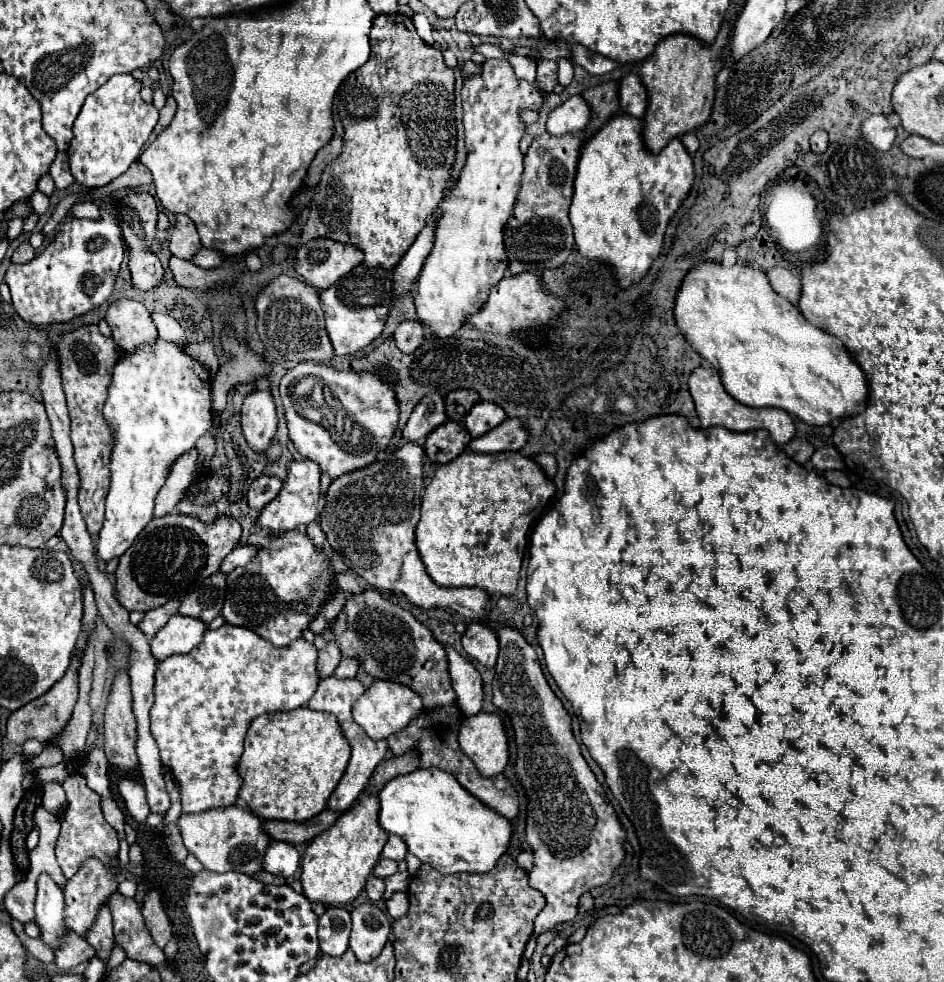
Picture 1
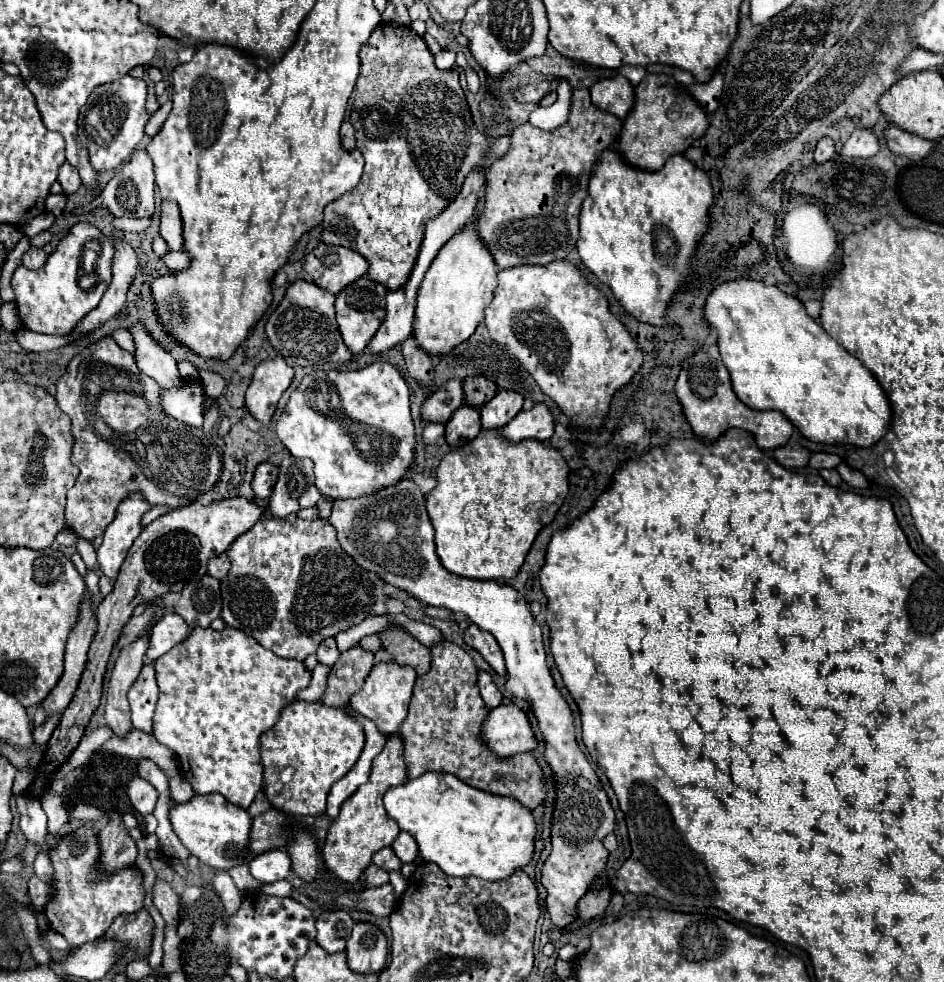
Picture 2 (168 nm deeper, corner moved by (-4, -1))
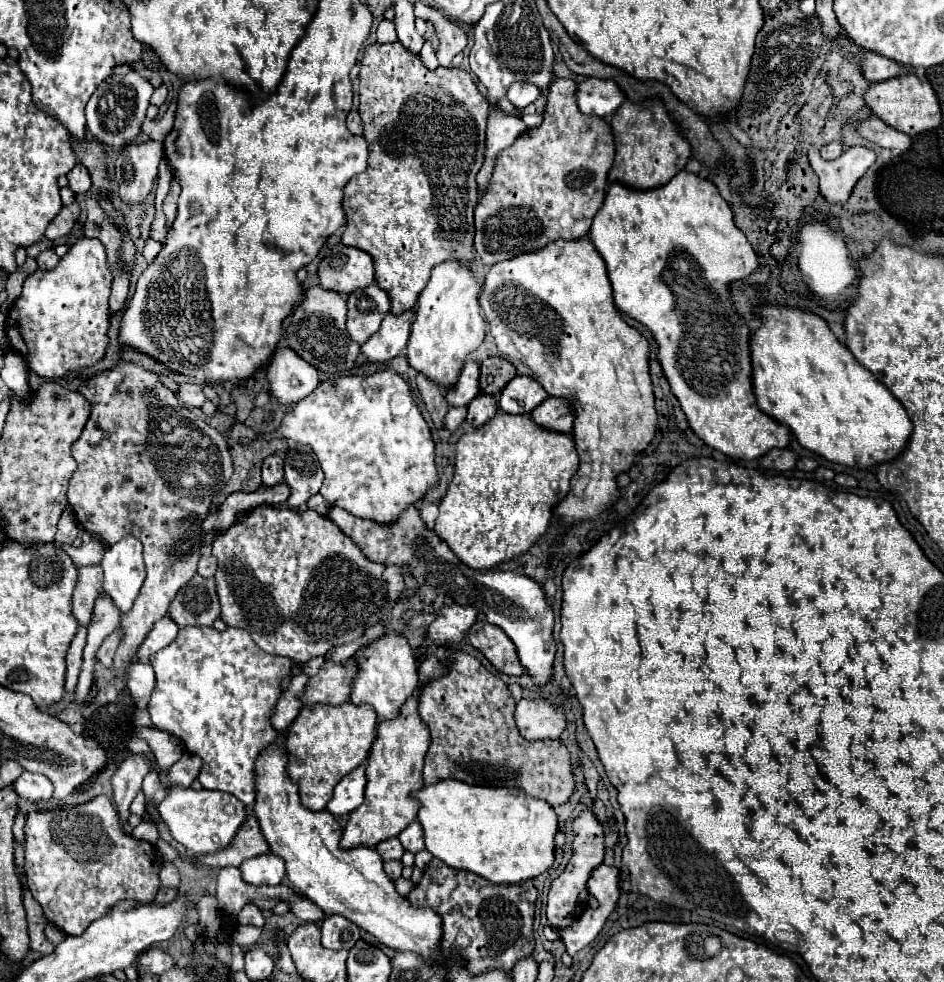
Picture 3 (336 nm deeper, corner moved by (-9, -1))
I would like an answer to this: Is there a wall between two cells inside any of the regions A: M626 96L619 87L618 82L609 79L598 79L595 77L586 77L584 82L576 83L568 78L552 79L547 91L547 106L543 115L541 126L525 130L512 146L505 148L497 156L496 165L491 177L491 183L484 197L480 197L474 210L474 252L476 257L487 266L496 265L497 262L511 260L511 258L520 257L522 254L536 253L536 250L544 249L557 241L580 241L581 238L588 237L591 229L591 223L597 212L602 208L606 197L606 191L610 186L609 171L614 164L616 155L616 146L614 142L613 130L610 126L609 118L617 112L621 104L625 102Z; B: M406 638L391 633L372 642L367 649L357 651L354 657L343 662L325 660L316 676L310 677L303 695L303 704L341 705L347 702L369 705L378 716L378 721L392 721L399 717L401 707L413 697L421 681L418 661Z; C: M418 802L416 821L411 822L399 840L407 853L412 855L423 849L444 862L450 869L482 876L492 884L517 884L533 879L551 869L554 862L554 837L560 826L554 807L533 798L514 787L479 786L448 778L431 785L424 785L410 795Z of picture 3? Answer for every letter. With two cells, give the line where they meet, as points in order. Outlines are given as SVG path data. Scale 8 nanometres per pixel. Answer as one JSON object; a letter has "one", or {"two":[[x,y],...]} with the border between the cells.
{"A":{"two":[[578,83],[576,85],[576,104],[579,109],[583,113],[608,118]]},"B":{"two":[[355,656],[358,671],[350,689],[350,700]]},"C":{"two":[[416,820],[422,829],[425,848]]}}

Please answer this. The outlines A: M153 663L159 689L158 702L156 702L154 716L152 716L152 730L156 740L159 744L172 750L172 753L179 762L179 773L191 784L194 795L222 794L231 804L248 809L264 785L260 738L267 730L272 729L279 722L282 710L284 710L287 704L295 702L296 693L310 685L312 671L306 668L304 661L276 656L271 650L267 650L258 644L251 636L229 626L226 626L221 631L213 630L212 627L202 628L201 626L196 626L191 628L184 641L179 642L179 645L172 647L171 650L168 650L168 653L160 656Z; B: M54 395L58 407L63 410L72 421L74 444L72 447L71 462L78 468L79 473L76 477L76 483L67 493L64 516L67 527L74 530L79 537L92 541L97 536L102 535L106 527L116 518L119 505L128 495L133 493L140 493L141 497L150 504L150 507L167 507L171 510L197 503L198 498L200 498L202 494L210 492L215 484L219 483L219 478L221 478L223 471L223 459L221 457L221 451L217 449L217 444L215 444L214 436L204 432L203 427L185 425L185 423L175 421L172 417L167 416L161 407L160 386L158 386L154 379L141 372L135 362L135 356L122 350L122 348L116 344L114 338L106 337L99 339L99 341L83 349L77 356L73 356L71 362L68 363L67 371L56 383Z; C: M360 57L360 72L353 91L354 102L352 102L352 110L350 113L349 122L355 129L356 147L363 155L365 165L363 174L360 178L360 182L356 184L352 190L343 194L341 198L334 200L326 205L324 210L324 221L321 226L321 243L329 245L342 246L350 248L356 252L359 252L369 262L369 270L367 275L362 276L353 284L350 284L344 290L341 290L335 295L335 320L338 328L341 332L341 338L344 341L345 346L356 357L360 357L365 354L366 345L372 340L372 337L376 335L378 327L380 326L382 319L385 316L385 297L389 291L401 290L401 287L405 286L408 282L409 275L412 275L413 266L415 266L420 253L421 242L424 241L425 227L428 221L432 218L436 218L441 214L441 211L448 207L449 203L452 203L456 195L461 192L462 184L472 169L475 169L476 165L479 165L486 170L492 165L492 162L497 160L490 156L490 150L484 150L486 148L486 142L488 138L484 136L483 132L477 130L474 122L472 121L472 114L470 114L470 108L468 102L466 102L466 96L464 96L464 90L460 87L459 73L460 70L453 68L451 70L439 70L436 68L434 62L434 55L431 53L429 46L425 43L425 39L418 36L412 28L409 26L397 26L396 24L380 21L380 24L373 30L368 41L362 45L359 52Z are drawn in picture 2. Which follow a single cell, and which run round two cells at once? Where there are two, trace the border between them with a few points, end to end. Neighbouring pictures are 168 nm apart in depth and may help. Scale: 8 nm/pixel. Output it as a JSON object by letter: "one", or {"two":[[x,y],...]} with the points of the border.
{"A":"one","B":"one","C":{"two":[[366,276],[369,276],[374,281],[378,281],[389,290]]}}

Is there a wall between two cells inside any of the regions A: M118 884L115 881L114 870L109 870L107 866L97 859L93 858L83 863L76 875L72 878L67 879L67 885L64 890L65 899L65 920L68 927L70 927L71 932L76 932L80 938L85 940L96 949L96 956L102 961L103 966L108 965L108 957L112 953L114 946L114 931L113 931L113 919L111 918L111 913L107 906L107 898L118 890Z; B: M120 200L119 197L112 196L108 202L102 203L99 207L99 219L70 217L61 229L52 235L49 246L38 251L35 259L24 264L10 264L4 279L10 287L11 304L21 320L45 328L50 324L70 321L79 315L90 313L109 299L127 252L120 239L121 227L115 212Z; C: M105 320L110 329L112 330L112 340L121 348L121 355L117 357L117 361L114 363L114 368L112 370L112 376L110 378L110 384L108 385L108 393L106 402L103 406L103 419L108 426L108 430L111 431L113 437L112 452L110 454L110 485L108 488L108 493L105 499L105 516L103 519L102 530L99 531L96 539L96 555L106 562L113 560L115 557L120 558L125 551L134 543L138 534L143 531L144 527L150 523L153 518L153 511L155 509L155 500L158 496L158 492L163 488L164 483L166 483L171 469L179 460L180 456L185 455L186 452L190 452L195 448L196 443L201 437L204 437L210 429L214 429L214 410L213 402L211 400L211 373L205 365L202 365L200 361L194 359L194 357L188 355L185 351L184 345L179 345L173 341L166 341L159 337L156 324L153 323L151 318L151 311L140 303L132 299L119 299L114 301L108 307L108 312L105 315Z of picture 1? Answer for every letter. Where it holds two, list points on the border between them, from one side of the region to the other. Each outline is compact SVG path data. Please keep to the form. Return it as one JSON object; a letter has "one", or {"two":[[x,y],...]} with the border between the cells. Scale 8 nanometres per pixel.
{"A":{"two":[[106,902],[99,908],[93,924],[86,933],[86,939]]},"B":"one","C":{"two":[[158,337],[150,343],[141,343],[132,349],[121,350]]}}

